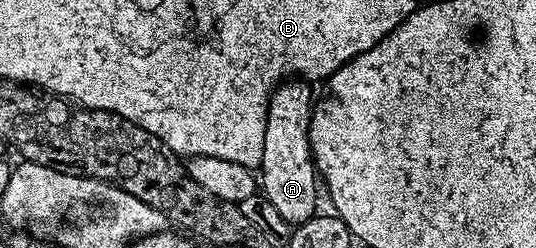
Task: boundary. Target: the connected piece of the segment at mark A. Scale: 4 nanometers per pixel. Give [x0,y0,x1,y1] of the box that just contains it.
[260,79,320,227]

